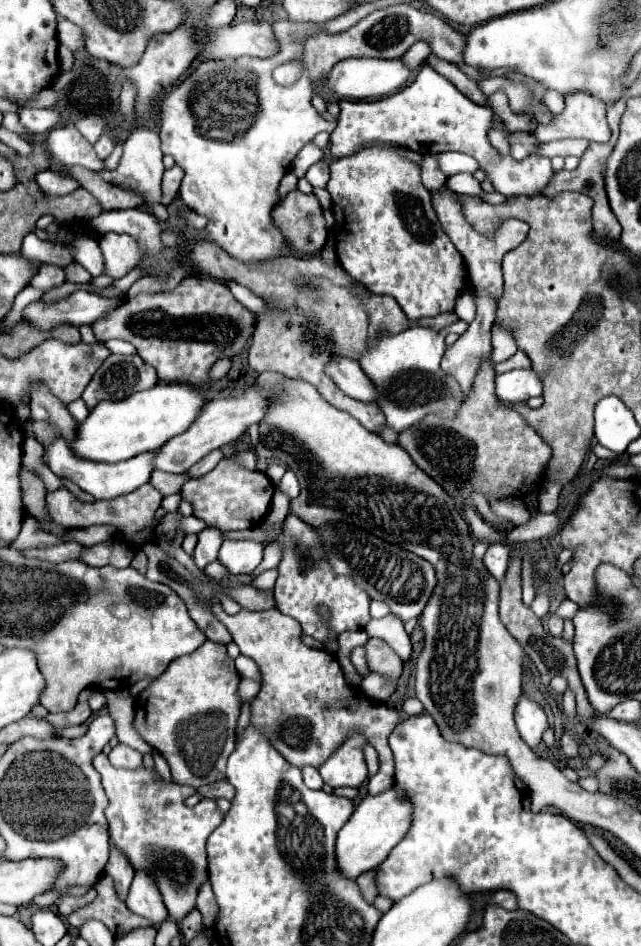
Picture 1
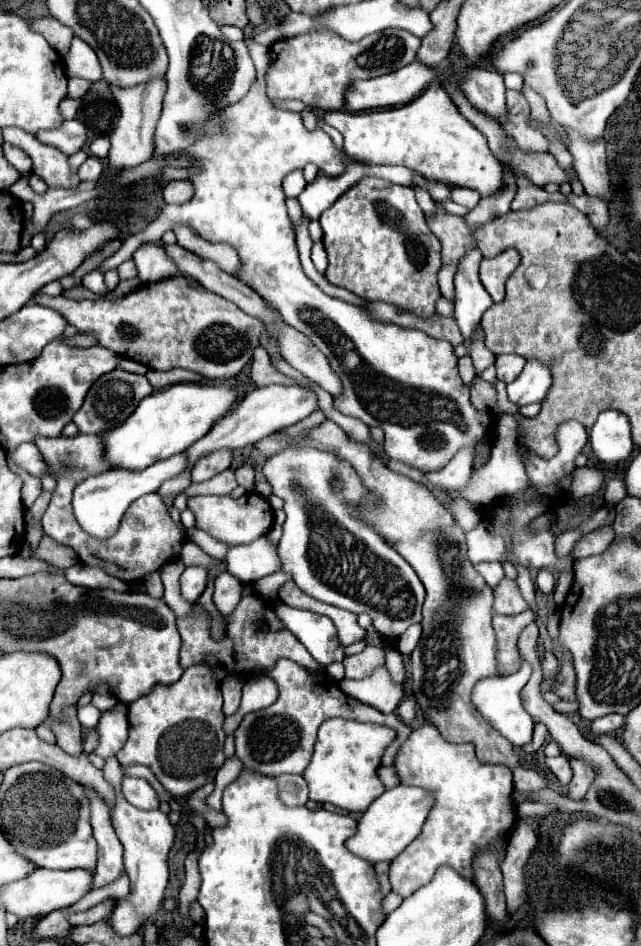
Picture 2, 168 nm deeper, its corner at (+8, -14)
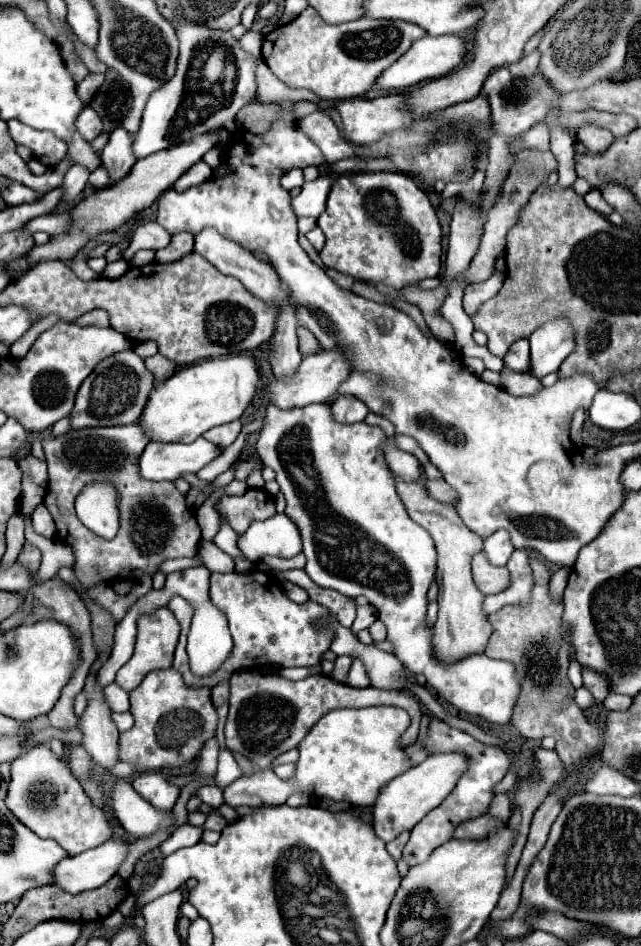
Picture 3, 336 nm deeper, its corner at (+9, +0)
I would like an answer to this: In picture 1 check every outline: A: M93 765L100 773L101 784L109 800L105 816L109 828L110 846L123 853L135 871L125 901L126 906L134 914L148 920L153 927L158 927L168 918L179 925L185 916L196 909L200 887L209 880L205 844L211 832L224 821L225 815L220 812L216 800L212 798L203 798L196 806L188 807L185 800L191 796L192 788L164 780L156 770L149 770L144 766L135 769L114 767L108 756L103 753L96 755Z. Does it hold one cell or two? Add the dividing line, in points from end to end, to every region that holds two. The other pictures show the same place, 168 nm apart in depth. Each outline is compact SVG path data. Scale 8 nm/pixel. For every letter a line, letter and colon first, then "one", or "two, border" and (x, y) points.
A: two, border (135, 871), (145, 871), (150, 876), (160, 894), (160, 900), (169, 917)

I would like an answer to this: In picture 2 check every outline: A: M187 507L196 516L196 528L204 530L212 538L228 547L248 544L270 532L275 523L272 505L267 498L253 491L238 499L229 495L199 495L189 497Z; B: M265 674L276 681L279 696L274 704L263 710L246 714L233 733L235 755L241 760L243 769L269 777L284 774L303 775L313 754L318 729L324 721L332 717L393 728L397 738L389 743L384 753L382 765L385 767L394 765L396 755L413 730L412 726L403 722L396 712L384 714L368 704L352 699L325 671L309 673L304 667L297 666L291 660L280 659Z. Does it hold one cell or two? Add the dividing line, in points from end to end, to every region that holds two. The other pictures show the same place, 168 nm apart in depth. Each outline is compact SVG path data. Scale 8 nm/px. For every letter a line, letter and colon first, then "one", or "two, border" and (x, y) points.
A: one
B: one

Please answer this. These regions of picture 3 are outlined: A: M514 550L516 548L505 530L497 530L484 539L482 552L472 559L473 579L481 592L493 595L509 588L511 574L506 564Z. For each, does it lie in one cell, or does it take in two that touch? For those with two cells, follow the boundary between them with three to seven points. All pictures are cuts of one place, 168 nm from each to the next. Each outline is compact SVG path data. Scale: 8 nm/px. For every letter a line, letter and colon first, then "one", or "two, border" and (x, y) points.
A: two, border (481, 553), (489, 563), (505, 566)

